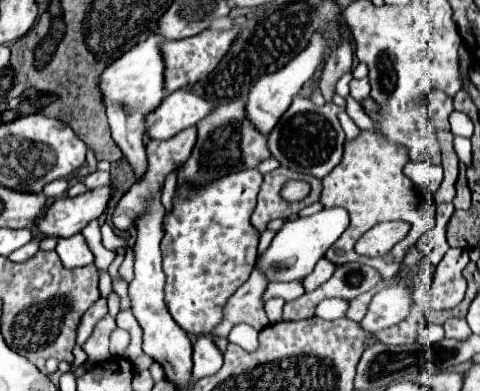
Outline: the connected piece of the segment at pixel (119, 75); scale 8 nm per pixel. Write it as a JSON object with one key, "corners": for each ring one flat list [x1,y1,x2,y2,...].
{"corners":[[149,36,145,42,133,46,125,54,121,54,115,62,111,62,105,72,99,78,99,90,101,98,107,110,109,128,113,134,113,140,121,148,125,160,131,164,137,180,141,180,147,172,147,156,145,156,145,144,143,144,143,116,155,110,161,104,161,98,165,98,163,92,163,58,161,58,161,42,165,42,159,36]]}

